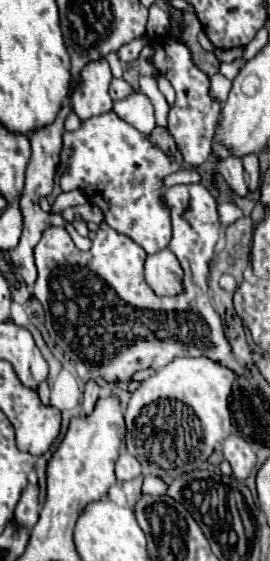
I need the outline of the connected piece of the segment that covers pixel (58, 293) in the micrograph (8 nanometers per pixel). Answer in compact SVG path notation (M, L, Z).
M174 185L162 191L160 201L168 207L172 219L172 241L168 249L180 259L184 269L186 293L182 297L156 297L148 287L144 277L144 263L147 253L129 237L120 235L106 223L102 223L92 239L88 251L80 251L70 235L60 227L48 227L34 249L38 279L34 283L32 295L42 303L46 313L46 329L56 341L60 351L68 361L82 361L86 367L98 369L98 375L108 381L128 381L140 369L160 369L174 357L208 357L238 377L250 377L252 371L234 359L232 347L224 337L220 315L212 305L212 295L208 287L210 261L214 257L214 247L220 235L218 205L212 193L204 185Z

